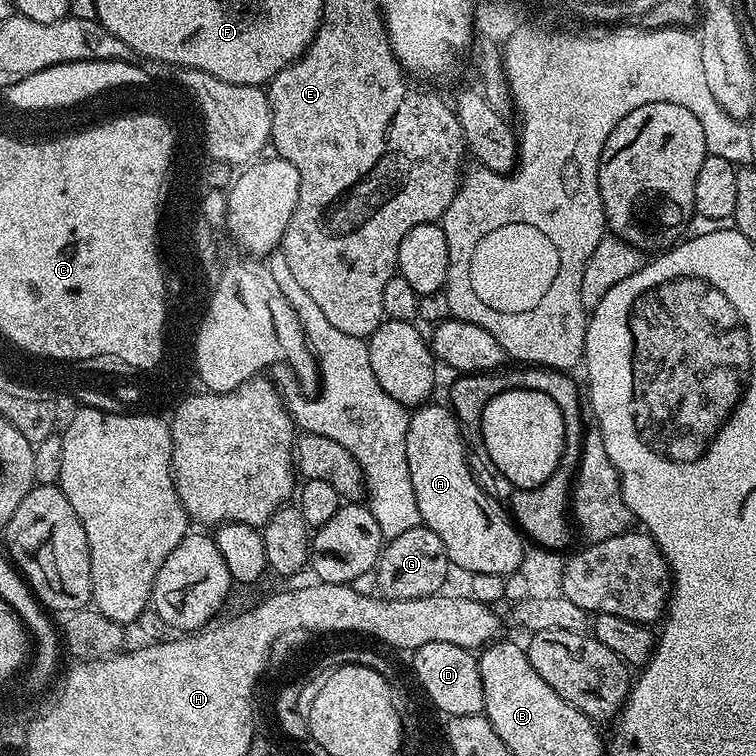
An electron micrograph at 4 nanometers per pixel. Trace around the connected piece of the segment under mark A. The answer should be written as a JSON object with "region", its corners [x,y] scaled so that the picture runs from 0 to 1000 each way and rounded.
{"region":[[[571,533],[552,538],[541,549],[537,574],[537,601],[545,628],[548,659],[553,664],[560,697],[574,701],[574,706],[585,712],[585,722],[590,722],[594,742],[602,750],[604,746],[615,759],[631,757],[676,763],[676,757],[683,759],[689,755],[696,729],[694,716],[675,687],[673,679],[630,642],[630,635],[619,620],[619,599],[603,552],[587,534],[585,537]]]}

